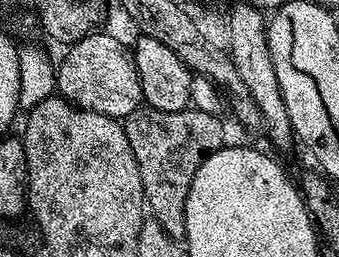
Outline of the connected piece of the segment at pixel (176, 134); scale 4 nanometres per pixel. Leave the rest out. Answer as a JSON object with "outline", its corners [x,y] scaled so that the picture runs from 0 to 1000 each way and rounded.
{"outline":[[[416,412],[360,471],[392,615],[404,615],[422,774],[442,852],[463,860],[499,926],[549,938],[546,786],[558,770],[558,724],[569,724],[569,677],[581,677],[593,630],[661,572],[658,479],[643,447],[599,440],[566,412],[519,436]]]}

